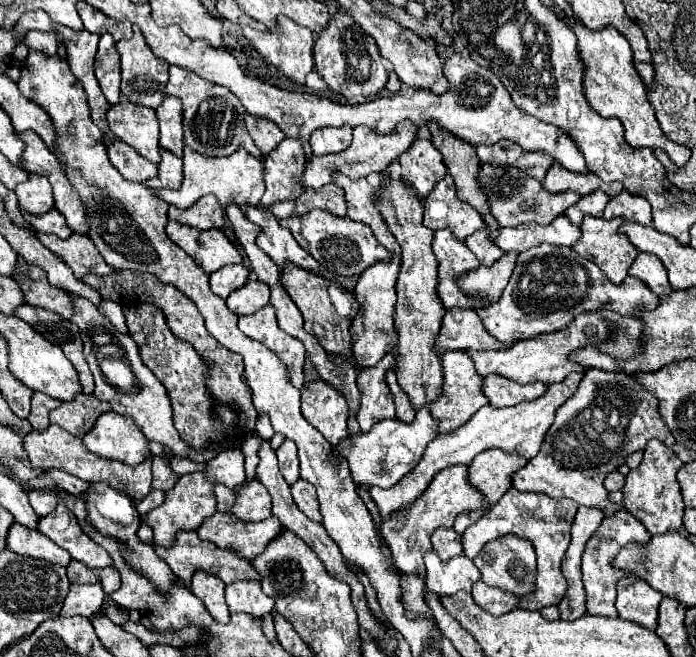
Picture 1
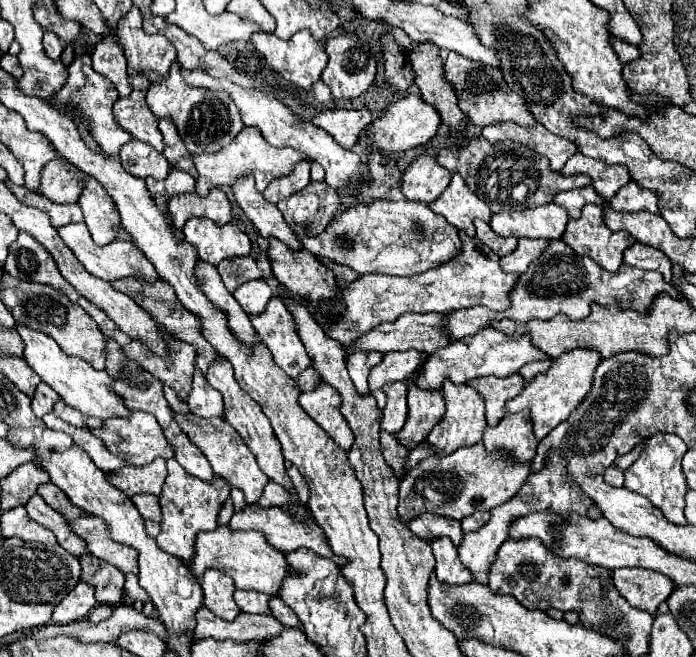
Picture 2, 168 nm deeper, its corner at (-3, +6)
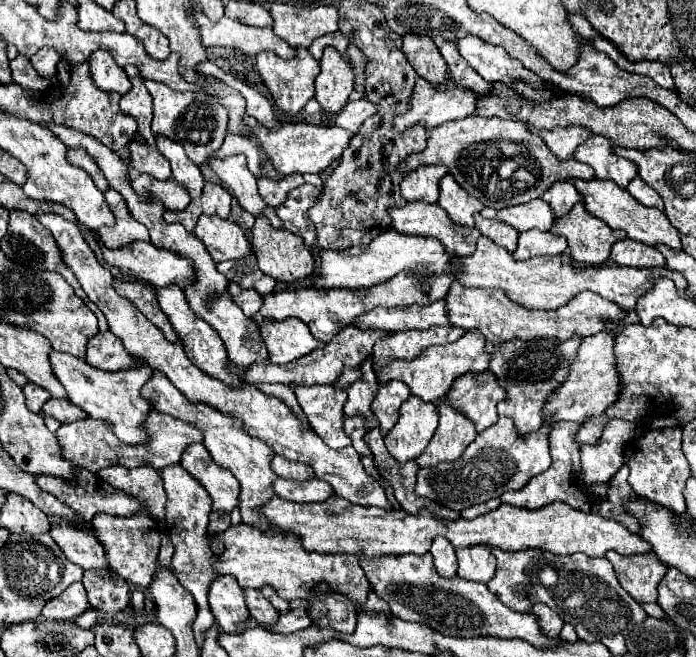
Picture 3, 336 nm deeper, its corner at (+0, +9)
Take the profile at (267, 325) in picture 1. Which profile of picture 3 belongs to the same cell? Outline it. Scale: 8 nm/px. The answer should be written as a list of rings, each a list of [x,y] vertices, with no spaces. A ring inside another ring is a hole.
[[[287,318],[283,322],[265,322],[261,338],[267,346],[269,360],[273,364],[287,364],[309,354],[317,346],[325,346],[321,340],[313,338],[309,328],[299,318]]]

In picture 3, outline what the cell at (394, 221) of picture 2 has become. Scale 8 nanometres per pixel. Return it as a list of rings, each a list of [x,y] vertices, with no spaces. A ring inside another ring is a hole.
[[[409,202],[395,208],[391,218],[397,232],[439,238],[453,256],[471,256],[475,252],[477,238],[481,236],[477,228],[457,226],[439,204]]]

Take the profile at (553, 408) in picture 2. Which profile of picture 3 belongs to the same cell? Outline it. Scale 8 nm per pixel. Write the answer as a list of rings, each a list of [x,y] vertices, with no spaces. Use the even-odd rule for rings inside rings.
[[[599,332],[595,336],[587,336],[579,348],[577,360],[571,364],[571,374],[559,386],[553,396],[549,396],[543,414],[551,416],[553,422],[557,420],[571,420],[571,422],[585,422],[589,418],[605,414],[613,402],[617,402],[619,390],[621,390],[621,374],[617,370],[617,358],[615,358],[615,336],[607,332]]]

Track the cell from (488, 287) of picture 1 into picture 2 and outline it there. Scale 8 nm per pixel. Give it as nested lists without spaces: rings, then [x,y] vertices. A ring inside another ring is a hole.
[[[518,239],[518,247],[500,259],[500,267],[504,273],[524,273],[524,269],[546,249],[548,241],[544,239]]]

